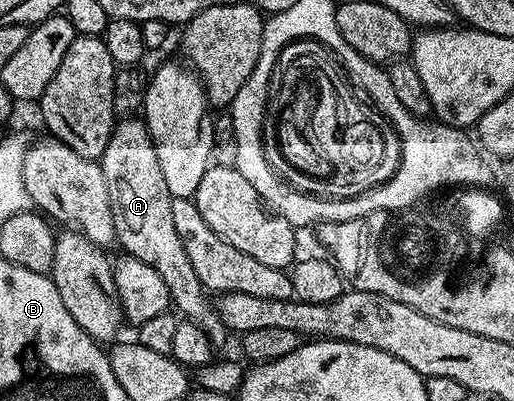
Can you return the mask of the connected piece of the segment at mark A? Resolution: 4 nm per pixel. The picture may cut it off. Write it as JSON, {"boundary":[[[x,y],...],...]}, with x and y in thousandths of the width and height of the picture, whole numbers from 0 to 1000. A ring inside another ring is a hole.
{"boundary":[[[257,287],[228,299],[214,357],[206,357],[206,377],[195,389],[193,406],[198,436],[206,436],[206,476],[214,476],[232,618],[241,618],[247,638],[276,646],[284,666],[300,666],[300,676],[307,676],[307,686],[315,686],[323,703],[327,746],[340,778],[393,815],[414,863],[428,865],[440,838],[436,808],[377,666],[370,666],[370,646],[362,646],[362,616],[354,616],[354,596],[346,596],[339,534],[331,526],[335,489],[323,466],[315,416],[307,416],[307,377],[300,377],[292,327],[278,299]]]}

